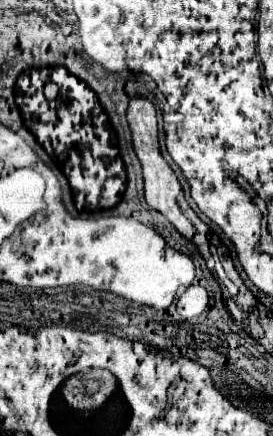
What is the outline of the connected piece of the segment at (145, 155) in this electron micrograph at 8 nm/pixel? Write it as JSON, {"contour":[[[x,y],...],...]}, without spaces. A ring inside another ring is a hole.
{"contour":[[[134,96],[130,102],[128,102],[128,112],[126,112],[126,118],[128,118],[128,124],[130,124],[130,130],[132,130],[132,146],[134,146],[134,152],[142,164],[142,174],[144,174],[144,190],[146,190],[146,202],[150,208],[158,210],[160,214],[164,214],[174,226],[176,230],[186,236],[188,240],[192,240],[200,254],[204,256],[208,268],[212,270],[212,274],[216,274],[214,270],[214,260],[212,260],[212,254],[208,250],[208,228],[206,224],[196,216],[196,212],[188,206],[186,198],[184,198],[184,192],[182,192],[182,186],[176,178],[176,174],[172,172],[172,168],[168,166],[168,162],[162,158],[160,154],[160,146],[158,146],[158,124],[156,124],[156,110],[152,106],[152,102],[148,98],[142,98],[142,96]],[[194,224],[198,224],[200,228],[194,230]]]}

